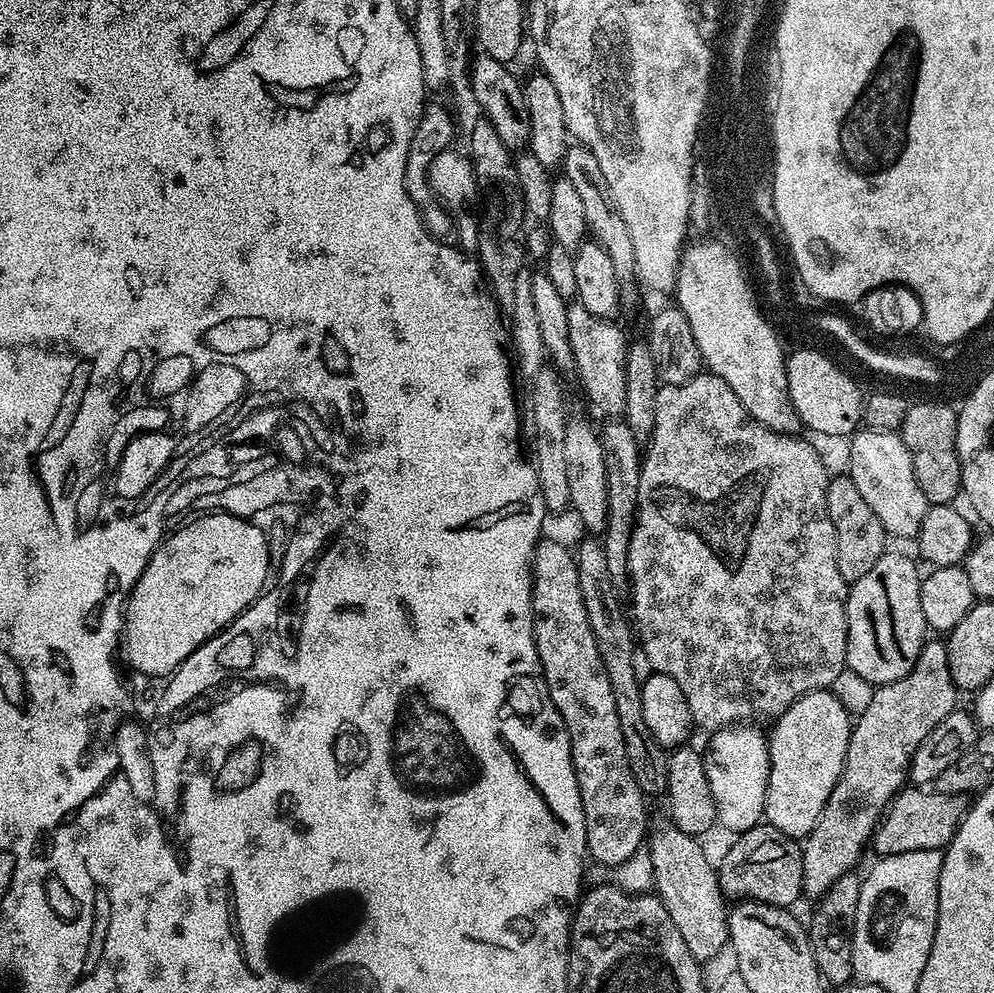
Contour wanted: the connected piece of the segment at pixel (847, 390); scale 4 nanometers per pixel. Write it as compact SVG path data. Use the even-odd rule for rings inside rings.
M813 352L791 353L786 360L786 382L790 390L790 402L798 414L801 425L824 436L851 437L861 427L865 397L860 388L836 364L821 360Z

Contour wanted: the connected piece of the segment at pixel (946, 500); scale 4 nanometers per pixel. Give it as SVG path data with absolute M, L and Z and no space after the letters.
M939 399L924 400L921 404L909 403L906 418L898 429L904 439L906 450L910 450L910 462L914 462L914 478L922 486L929 505L952 504L955 496L961 495L960 463L956 453L956 418L958 415L951 403Z

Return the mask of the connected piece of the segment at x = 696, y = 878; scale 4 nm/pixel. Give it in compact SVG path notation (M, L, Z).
M661 818L652 824L652 837L646 844L646 850L652 863L655 895L666 906L670 918L674 918L674 926L678 926L678 934L682 934L682 942L686 942L686 950L690 950L696 960L707 962L728 944L730 908L724 905L726 897L720 889L717 869L708 861L700 844L703 843L697 837L682 834L671 820Z

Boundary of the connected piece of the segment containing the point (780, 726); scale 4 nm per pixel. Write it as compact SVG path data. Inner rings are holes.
M831 690L806 693L775 717L776 725L768 736L770 774L764 799L767 824L797 842L812 833L844 769L853 723L853 717Z

